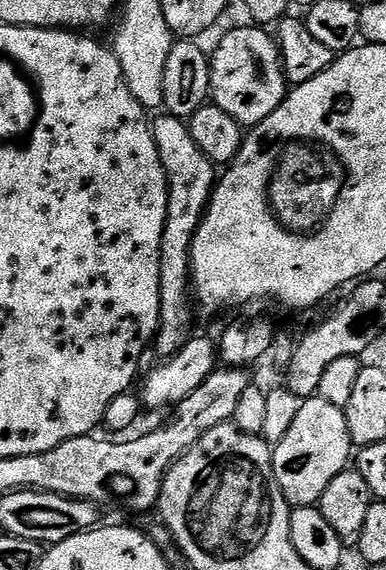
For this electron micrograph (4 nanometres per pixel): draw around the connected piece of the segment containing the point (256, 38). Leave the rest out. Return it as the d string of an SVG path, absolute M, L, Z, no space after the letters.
M256 24L240 26L237 30L228 30L220 38L216 51L211 51L210 61L212 64L212 93L211 101L226 116L230 116L242 128L251 128L262 124L270 112L274 112L284 103L284 98L289 92L290 83L284 74L284 59L280 57L280 44L275 37L267 34L267 29Z

